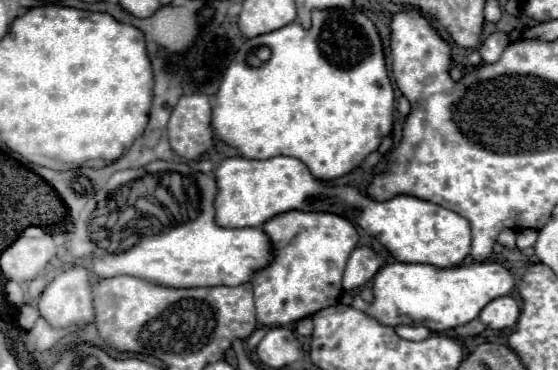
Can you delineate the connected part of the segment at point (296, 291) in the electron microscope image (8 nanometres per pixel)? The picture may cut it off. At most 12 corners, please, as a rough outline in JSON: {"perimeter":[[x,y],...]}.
{"perimeter":[[328,212],[264,224],[274,262],[256,318],[284,326],[340,302],[356,228]]}

